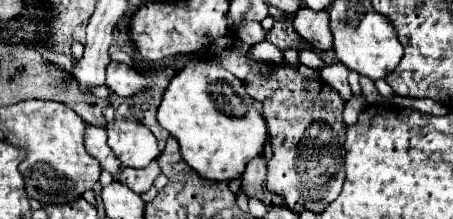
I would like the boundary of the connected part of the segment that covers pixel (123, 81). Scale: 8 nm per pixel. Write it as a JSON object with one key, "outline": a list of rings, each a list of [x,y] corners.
{"outline":[[[111,61],[111,65],[107,67],[107,87],[119,97],[133,97],[149,89],[151,83],[139,69]]]}

